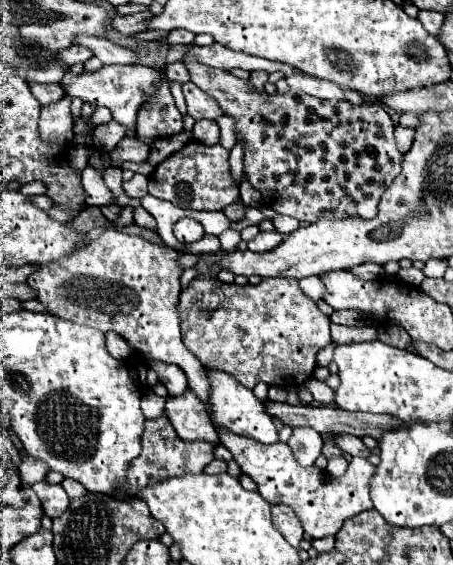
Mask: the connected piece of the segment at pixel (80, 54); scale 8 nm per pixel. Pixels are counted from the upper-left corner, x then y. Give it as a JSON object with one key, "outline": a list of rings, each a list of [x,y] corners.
{"outline":[[[69,46],[69,48],[65,48],[65,50],[61,50],[57,54],[57,62],[63,62],[69,68],[69,66],[73,66],[77,62],[89,60],[91,56],[93,56],[91,50],[85,50],[85,48],[79,48],[79,46]]]}

